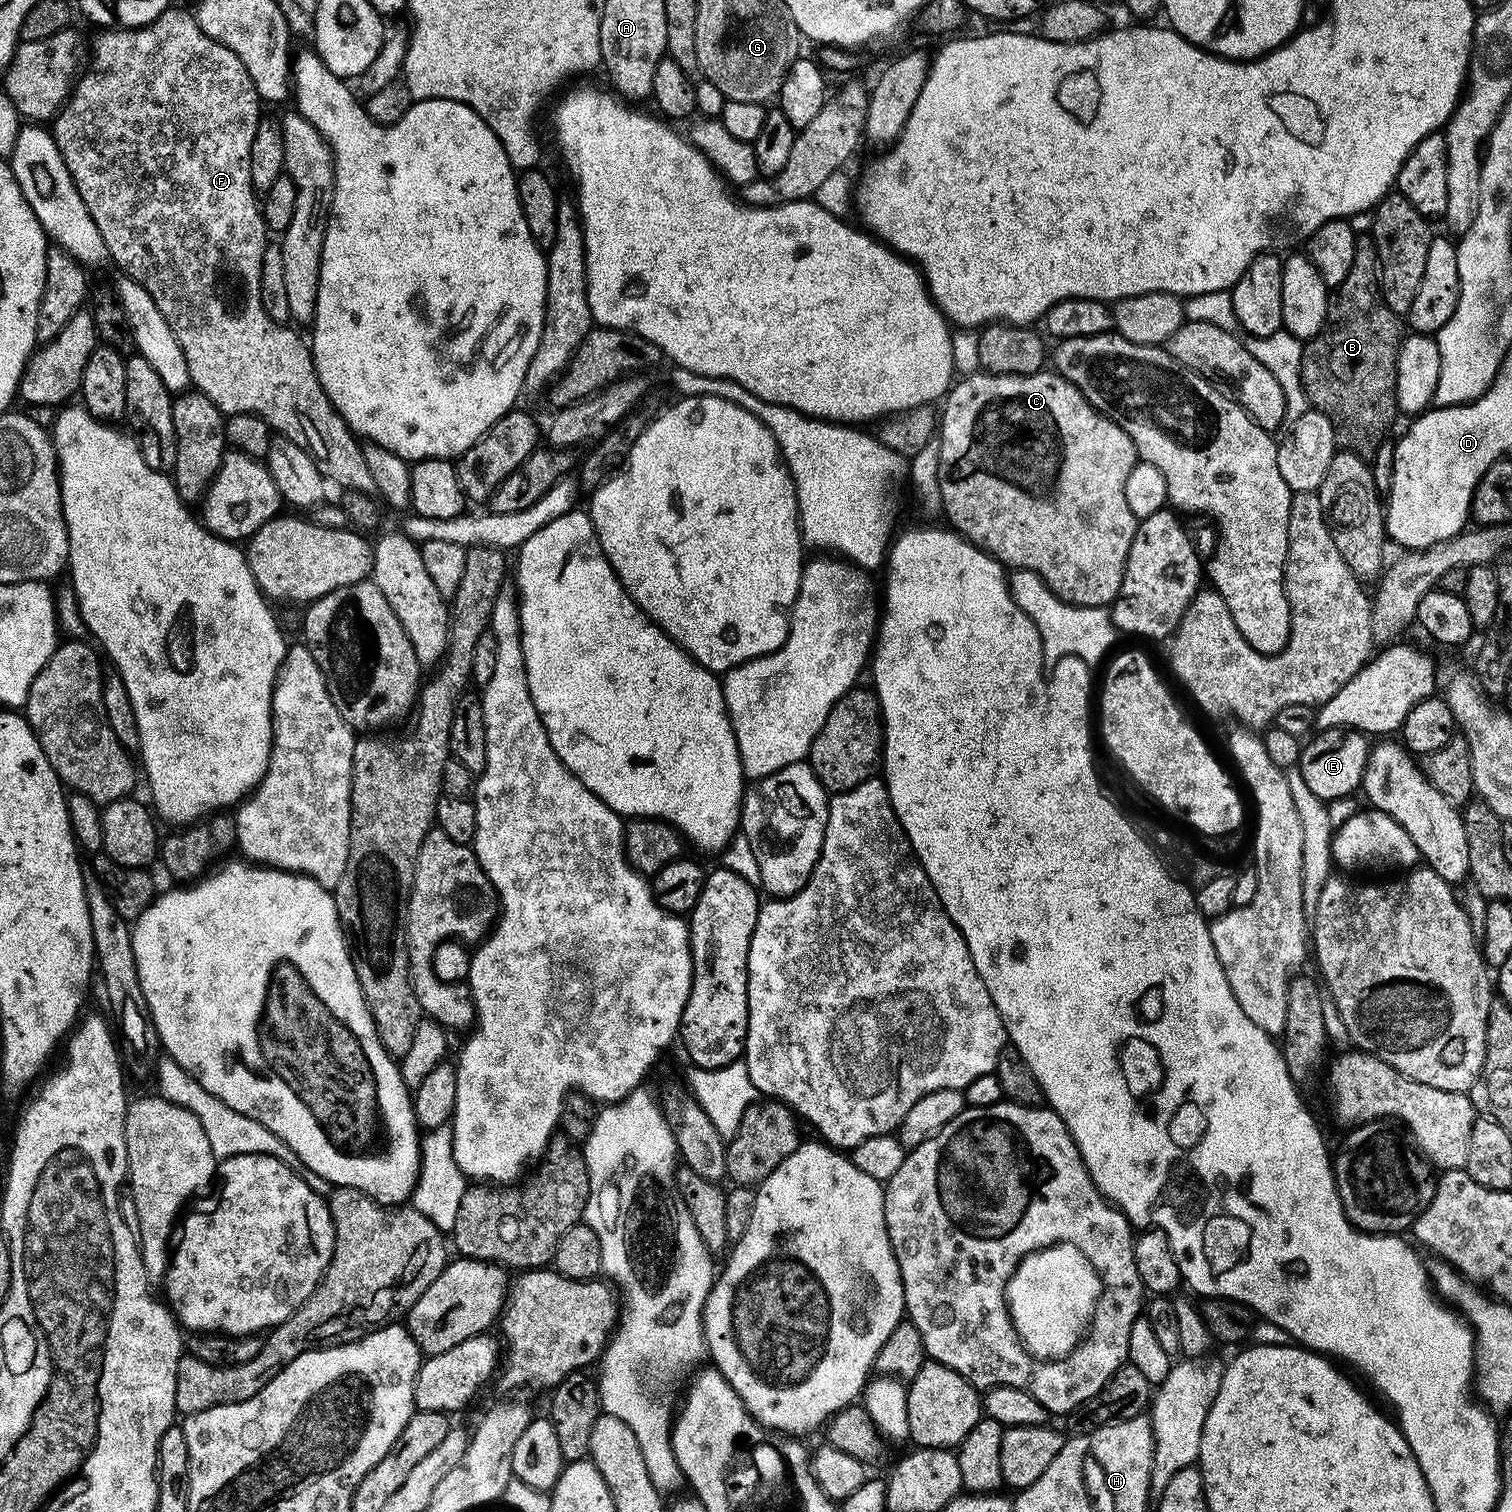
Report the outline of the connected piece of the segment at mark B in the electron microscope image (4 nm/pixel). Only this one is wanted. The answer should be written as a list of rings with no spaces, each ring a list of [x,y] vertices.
[[[1368,234],[1356,237],[1354,266],[1346,274],[1346,282],[1335,289],[1328,306],[1328,317],[1322,330],[1313,340],[1304,344],[1300,377],[1308,403],[1315,411],[1330,418],[1334,426],[1337,445],[1345,452],[1354,452],[1358,456],[1371,457],[1381,443],[1386,440],[1387,432],[1398,417],[1396,403],[1396,367],[1401,343],[1406,335],[1405,325],[1380,293],[1380,274],[1376,266],[1376,245]]]

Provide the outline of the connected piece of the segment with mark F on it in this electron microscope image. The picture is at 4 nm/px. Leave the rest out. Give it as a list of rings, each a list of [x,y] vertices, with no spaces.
[[[170,6],[161,16],[154,18],[152,24],[146,24],[142,28],[108,26],[97,32],[100,33],[92,40],[92,69],[75,81],[71,95],[51,121],[50,131],[66,162],[66,170],[70,170],[82,202],[86,202],[86,210],[90,210],[90,218],[94,218],[94,226],[98,226],[98,234],[102,234],[102,242],[106,242],[111,263],[116,263],[127,279],[138,282],[146,290],[146,294],[154,298],[154,306],[162,310],[162,318],[166,318],[170,330],[174,330],[174,338],[178,338],[178,346],[182,346],[182,354],[186,358],[189,378],[195,391],[210,398],[210,402],[214,402],[214,406],[218,406],[225,414],[255,413],[268,423],[268,427],[280,434],[289,431],[288,424],[296,424],[295,435],[299,443],[307,449],[325,478],[331,483],[333,480],[334,483],[341,484],[340,488],[344,490],[371,493],[375,489],[374,478],[370,478],[370,466],[366,466],[361,441],[344,417],[337,413],[332,400],[324,392],[316,373],[316,364],[312,360],[309,341],[305,337],[303,340],[295,332],[295,327],[292,329],[279,324],[268,313],[268,308],[264,305],[267,304],[265,297],[256,293],[256,272],[262,274],[263,252],[266,247],[266,225],[264,213],[258,203],[258,193],[251,182],[250,148],[255,138],[255,128],[262,117],[262,101],[241,59],[222,42],[210,38],[191,11],[183,12],[176,6]]]

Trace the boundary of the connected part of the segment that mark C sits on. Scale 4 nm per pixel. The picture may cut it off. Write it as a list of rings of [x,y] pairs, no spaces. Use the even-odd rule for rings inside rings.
[[[1041,370],[1029,376],[993,376],[991,372],[981,371],[979,374],[957,379],[955,383],[951,385],[947,395],[943,397],[942,405],[943,404],[944,410],[942,406],[942,411],[938,416],[938,437],[941,442],[941,461],[938,462],[938,482],[941,486],[942,512],[943,515],[948,515],[949,522],[947,521],[947,523],[951,525],[955,531],[959,532],[964,539],[969,540],[971,544],[975,544],[976,547],[983,550],[983,552],[987,552],[988,555],[993,556],[995,560],[999,560],[1001,564],[1007,566],[1009,569],[1025,568],[1026,570],[1034,570],[1034,574],[1038,574],[1044,579],[1045,586],[1060,600],[1066,601],[1067,604],[1077,604],[1078,606],[1086,606],[1087,608],[1103,608],[1111,605],[1112,601],[1116,599],[1117,594],[1120,593],[1126,558],[1130,554],[1130,546],[1134,542],[1134,534],[1136,533],[1138,523],[1137,516],[1133,514],[1129,504],[1126,503],[1126,478],[1130,478],[1130,470],[1138,462],[1136,447],[1132,439],[1126,434],[1126,430],[1122,430],[1113,420],[1103,416],[1096,408],[1092,408],[1090,402],[1086,402],[1084,395],[1070,382],[1066,382],[1066,378],[1062,378],[1059,372],[1055,370]]]

